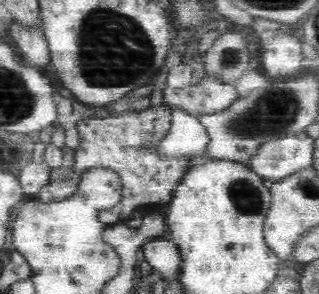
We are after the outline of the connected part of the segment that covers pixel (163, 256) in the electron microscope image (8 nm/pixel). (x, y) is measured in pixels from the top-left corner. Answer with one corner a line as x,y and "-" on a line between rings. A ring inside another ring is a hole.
153,240
142,246
145,259
153,270
157,270
157,278
179,278
183,268
183,255
180,248
169,240

